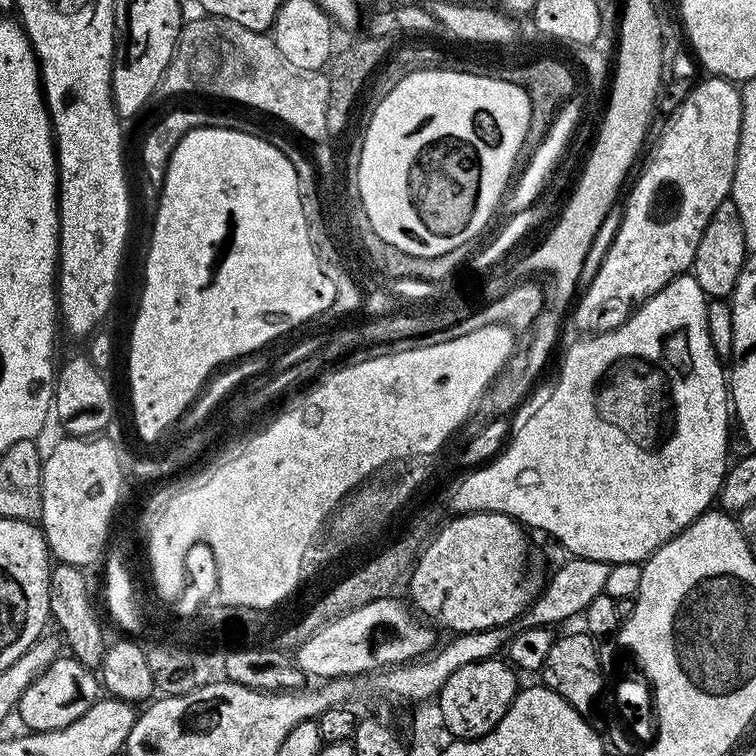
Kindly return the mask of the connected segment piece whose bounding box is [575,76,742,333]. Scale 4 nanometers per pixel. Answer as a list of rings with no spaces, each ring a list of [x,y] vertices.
[[[708,76],[692,85],[682,106],[665,124],[656,153],[652,155],[642,178],[638,178],[636,185],[627,193],[628,200],[624,204],[624,217],[618,234],[602,266],[594,274],[594,282],[583,289],[580,305],[579,300],[575,305],[582,327],[592,327],[588,329],[593,333],[618,327],[674,277],[685,275],[691,269],[694,250],[698,250],[698,242],[702,238],[702,230],[706,230],[706,222],[710,222],[710,214],[718,210],[723,200],[729,199],[732,191],[742,130],[740,93],[741,89],[733,81],[723,80],[721,76]]]

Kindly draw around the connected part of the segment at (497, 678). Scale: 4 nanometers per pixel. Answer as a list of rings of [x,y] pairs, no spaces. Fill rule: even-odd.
[[[493,658],[462,666],[462,670],[454,670],[454,674],[446,678],[446,686],[442,686],[438,697],[438,709],[453,737],[477,740],[480,736],[492,732],[498,722],[502,722],[518,691],[515,674],[517,675],[511,663]]]

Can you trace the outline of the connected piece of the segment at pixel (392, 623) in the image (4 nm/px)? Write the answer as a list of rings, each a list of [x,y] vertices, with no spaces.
[[[383,596],[381,600],[358,606],[358,610],[350,610],[350,614],[342,614],[295,649],[295,665],[312,678],[360,678],[428,655],[437,647],[437,629],[405,604],[399,604],[392,596]]]

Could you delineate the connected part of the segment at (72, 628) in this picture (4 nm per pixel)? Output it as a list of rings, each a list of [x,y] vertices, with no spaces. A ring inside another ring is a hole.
[[[59,562],[51,565],[48,573],[48,597],[50,610],[48,615],[53,625],[60,627],[59,635],[64,635],[63,643],[68,643],[67,651],[78,661],[93,670],[99,669],[100,661],[104,659],[106,639],[100,629],[100,620],[96,617],[96,604],[92,601],[92,588],[88,585],[89,573],[83,568],[75,568],[72,564]]]

